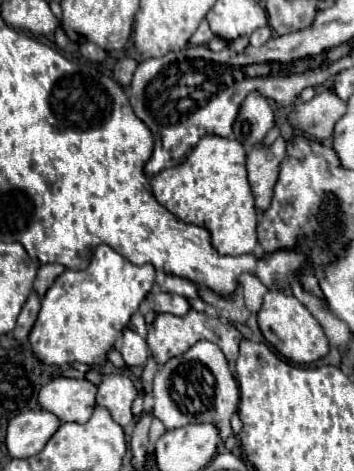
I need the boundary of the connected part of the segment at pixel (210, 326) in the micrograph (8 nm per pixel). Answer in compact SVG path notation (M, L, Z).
M189 311L185 317L175 317L175 315L157 315L157 319L153 321L153 325L149 327L149 335L147 335L147 345L151 349L151 355L153 359L163 365L167 363L167 359L171 357L177 357L181 353L185 353L189 347L193 347L197 341L211 341L215 343L223 355L227 357L229 365L235 363L237 359L237 353L239 353L239 341L243 339L243 335L231 325L231 323L221 323L219 319L213 319L213 317L207 317L205 313L197 313L197 311Z

